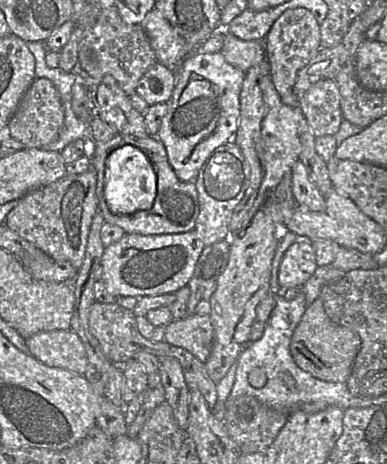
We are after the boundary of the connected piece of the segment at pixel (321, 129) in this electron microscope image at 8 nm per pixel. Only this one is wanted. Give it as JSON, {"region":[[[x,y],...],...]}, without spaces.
{"region":[[[322,79],[299,94],[299,108],[315,137],[334,136],[344,119],[335,79]]]}

